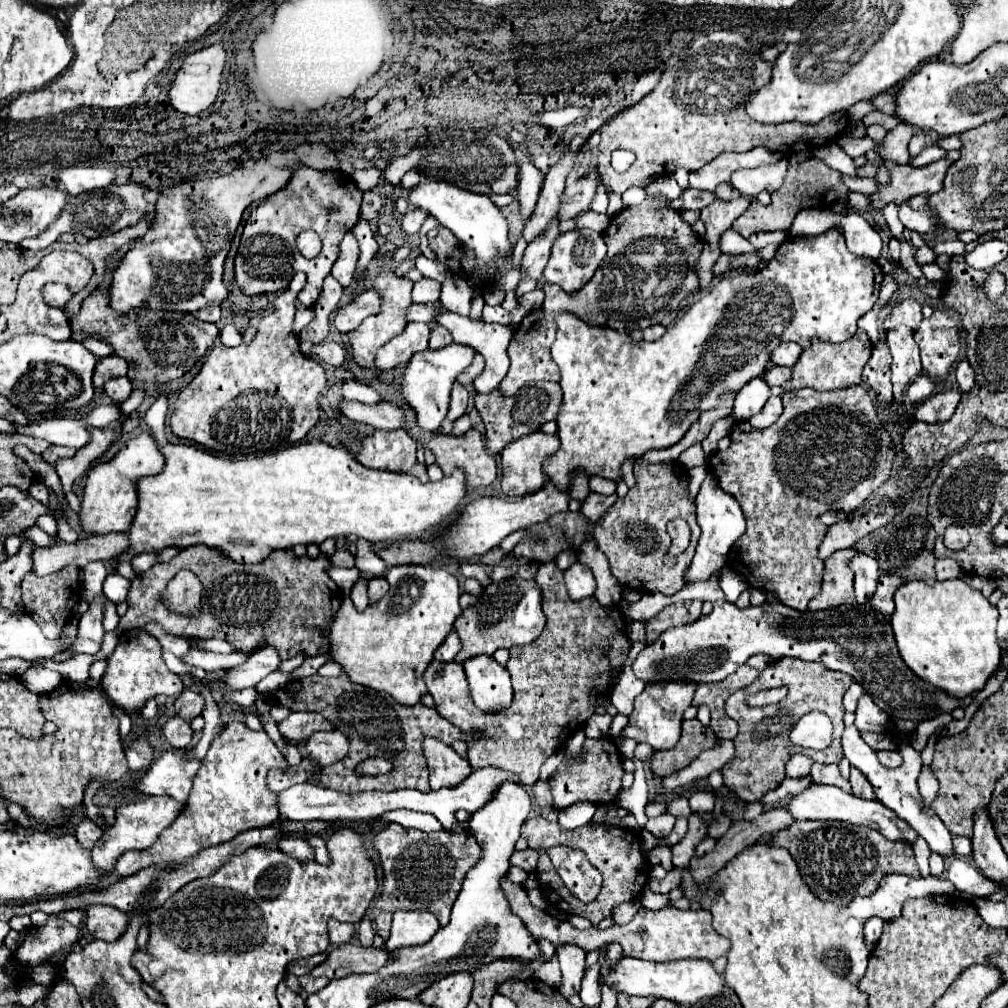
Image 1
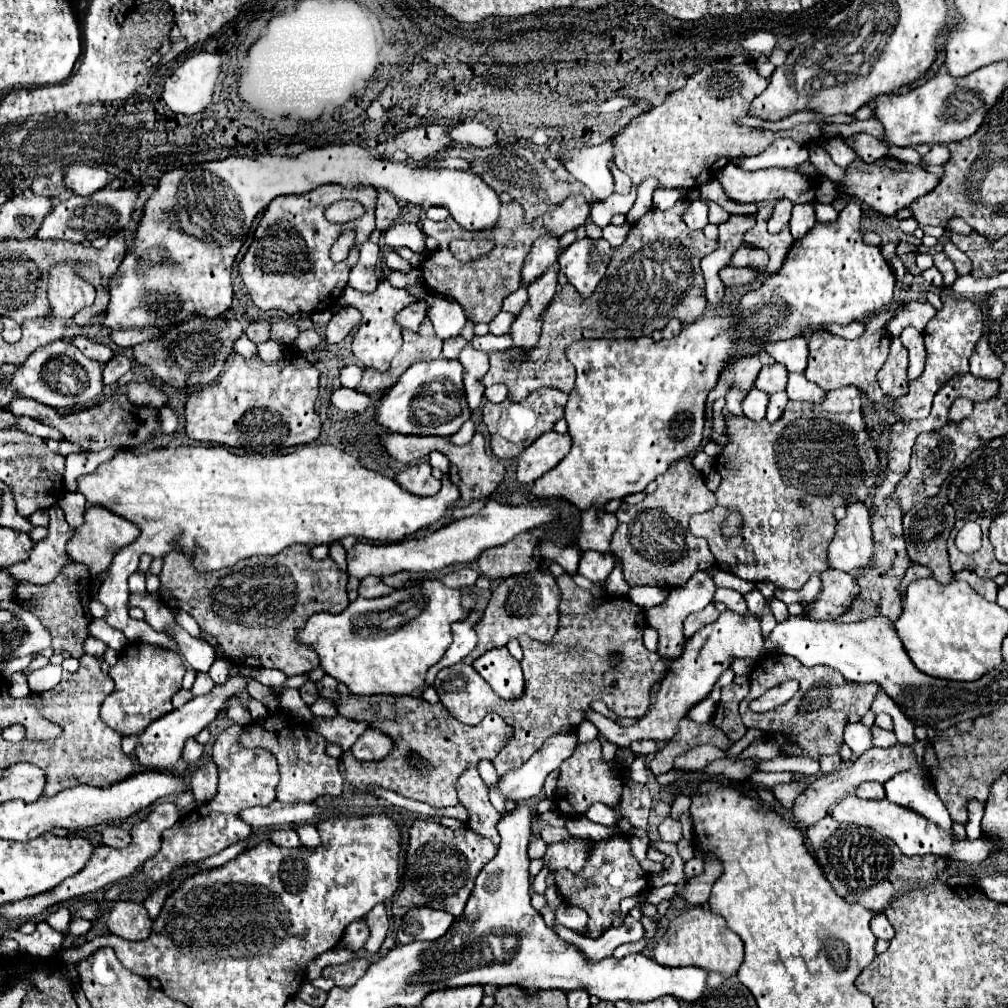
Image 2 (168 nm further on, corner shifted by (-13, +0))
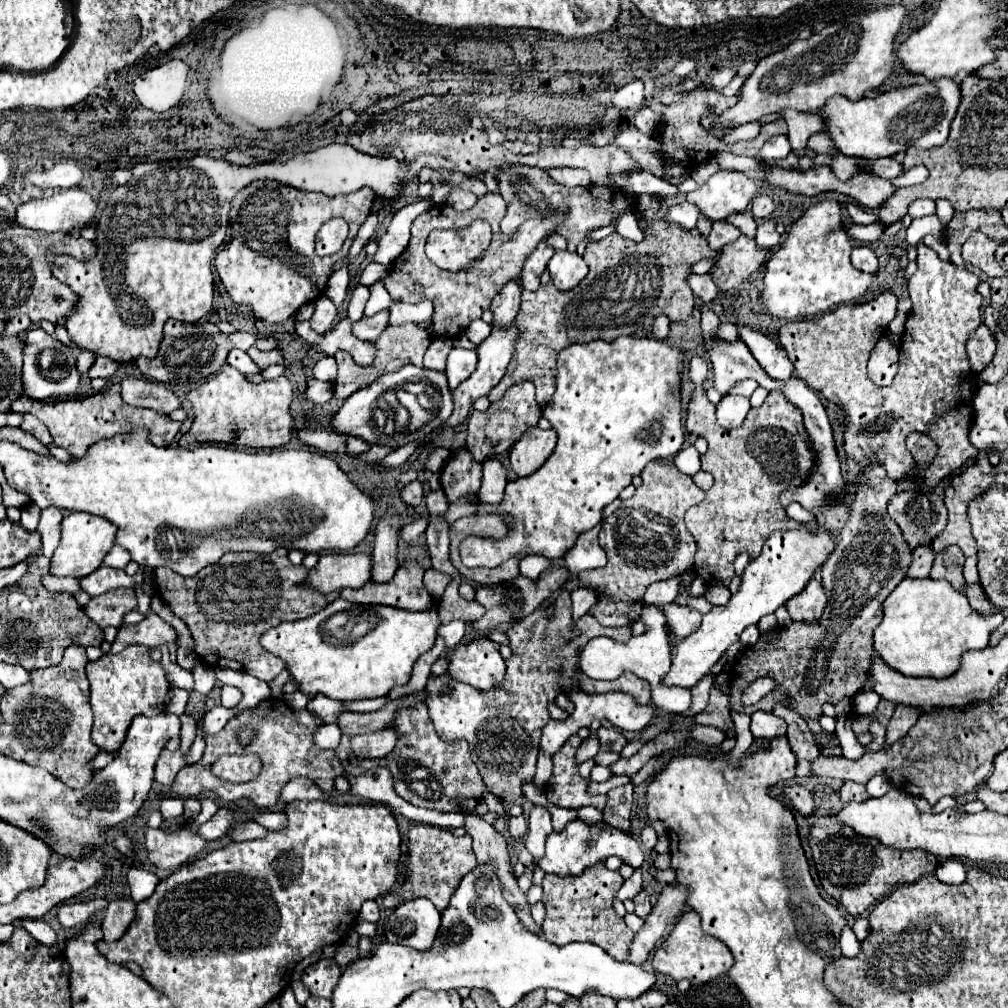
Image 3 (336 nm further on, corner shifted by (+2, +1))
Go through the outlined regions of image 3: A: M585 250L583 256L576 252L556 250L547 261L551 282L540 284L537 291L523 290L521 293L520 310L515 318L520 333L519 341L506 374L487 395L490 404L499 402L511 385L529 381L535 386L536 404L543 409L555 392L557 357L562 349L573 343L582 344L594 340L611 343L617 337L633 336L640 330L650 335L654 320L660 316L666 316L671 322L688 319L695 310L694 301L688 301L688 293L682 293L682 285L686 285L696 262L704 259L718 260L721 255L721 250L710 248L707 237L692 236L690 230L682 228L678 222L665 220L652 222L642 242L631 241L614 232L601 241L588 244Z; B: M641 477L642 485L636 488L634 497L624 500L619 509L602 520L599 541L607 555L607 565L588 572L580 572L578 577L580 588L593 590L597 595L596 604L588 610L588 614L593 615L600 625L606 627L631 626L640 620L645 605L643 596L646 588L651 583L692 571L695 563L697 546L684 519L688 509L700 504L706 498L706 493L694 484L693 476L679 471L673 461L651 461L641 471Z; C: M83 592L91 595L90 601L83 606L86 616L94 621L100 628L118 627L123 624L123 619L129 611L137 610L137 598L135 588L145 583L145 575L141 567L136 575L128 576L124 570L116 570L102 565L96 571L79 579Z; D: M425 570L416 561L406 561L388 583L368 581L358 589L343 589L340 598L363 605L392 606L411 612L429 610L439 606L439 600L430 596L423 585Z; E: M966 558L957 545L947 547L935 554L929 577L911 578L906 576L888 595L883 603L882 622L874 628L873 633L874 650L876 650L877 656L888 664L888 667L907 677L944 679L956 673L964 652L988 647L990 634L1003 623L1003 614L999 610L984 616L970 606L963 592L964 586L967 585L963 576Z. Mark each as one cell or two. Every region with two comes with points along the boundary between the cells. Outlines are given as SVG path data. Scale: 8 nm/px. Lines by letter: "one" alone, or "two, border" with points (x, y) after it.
A: two, border (583, 256), (582, 258), (588, 271), (575, 287), (570, 290), (559, 290), (551, 281)
B: one
C: two, border (134, 588), (114, 587), (91, 597)
D: one
E: two, border (930, 575), (934, 579), (944, 579), (953, 588), (962, 591)

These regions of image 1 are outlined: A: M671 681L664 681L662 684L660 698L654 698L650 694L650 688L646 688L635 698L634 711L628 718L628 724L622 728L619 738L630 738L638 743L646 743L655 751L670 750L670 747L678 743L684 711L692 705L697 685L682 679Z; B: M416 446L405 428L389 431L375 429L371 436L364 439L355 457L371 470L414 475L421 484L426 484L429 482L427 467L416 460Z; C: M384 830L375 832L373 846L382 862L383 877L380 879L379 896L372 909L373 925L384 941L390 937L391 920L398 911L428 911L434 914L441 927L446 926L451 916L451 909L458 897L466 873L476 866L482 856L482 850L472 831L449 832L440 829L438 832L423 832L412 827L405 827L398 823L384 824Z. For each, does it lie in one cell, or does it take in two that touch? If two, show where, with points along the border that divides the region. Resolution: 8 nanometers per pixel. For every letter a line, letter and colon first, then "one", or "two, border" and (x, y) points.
A: one
B: one
C: one

